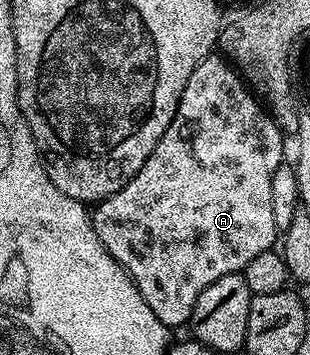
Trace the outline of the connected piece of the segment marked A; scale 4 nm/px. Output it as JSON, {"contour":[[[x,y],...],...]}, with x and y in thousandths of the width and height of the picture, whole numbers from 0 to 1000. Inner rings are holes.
{"contour":[[[674,155],[626,189],[600,245],[587,256],[587,279],[568,304],[561,335],[548,358],[523,380],[523,392],[503,406],[503,423],[458,459],[445,493],[406,515],[368,549],[355,549],[339,566],[319,569],[294,592],[297,637],[316,651],[316,673],[329,673],[329,696],[355,707],[355,718],[377,735],[423,780],[426,794],[445,808],[458,842],[471,842],[484,876],[510,887],[526,915],[565,921],[565,915],[603,918],[619,899],[626,854],[677,797],[703,797],[716,775],[745,769],[784,772],[794,741],[806,730],[845,718],[845,707],[881,699],[897,679],[897,648],[884,628],[884,592],[871,583],[871,504],[884,504],[884,482],[919,451],[916,442],[919,377],[903,372],[900,352],[877,338],[858,315],[855,299],[819,270],[810,251],[781,225],[771,203],[719,158]]]}

